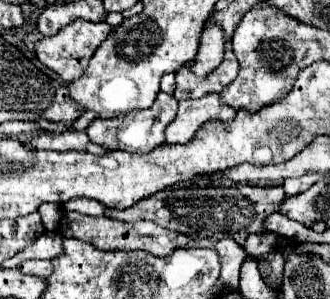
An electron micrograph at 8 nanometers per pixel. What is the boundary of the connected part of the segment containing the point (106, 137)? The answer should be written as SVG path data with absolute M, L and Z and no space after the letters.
M160 93L148 109L118 115L116 119L96 119L90 123L86 133L92 139L92 143L98 143L108 151L122 149L122 151L130 151L130 153L148 153L154 147L160 147L166 143L164 129L174 121L176 111L178 111L178 101L168 93Z

